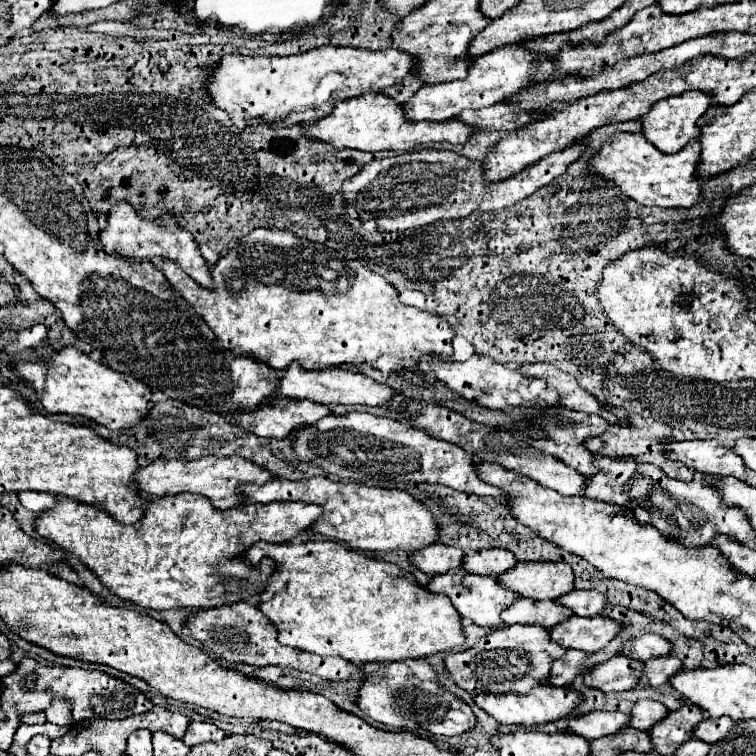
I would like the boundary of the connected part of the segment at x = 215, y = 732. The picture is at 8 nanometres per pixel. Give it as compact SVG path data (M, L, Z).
M192 722L188 726L188 732L186 732L182 742L188 744L188 746L196 746L196 744L202 744L202 742L220 742L224 736L226 734L210 722Z

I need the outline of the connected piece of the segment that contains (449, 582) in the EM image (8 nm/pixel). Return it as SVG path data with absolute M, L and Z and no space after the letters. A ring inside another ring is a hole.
M452 570L452 572L446 572L446 574L440 574L440 576L432 576L432 580L428 582L426 586L430 592L436 592L436 594L446 594L454 608L458 610L458 614L462 618L470 618L474 624L490 630L492 626L498 626L500 624L500 614L502 610L512 604L512 600L516 600L518 596L512 594L510 590L504 590L496 578L492 576L476 576L476 574L468 574L464 570Z

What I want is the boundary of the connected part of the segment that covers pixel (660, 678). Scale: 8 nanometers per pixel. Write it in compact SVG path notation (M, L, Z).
M674 654L660 656L656 660L646 660L644 662L644 676L640 676L640 684L654 686L654 688L662 686L680 670L682 670L682 660L676 658Z

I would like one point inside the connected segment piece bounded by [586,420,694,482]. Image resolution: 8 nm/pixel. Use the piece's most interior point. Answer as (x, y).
(644, 441)

